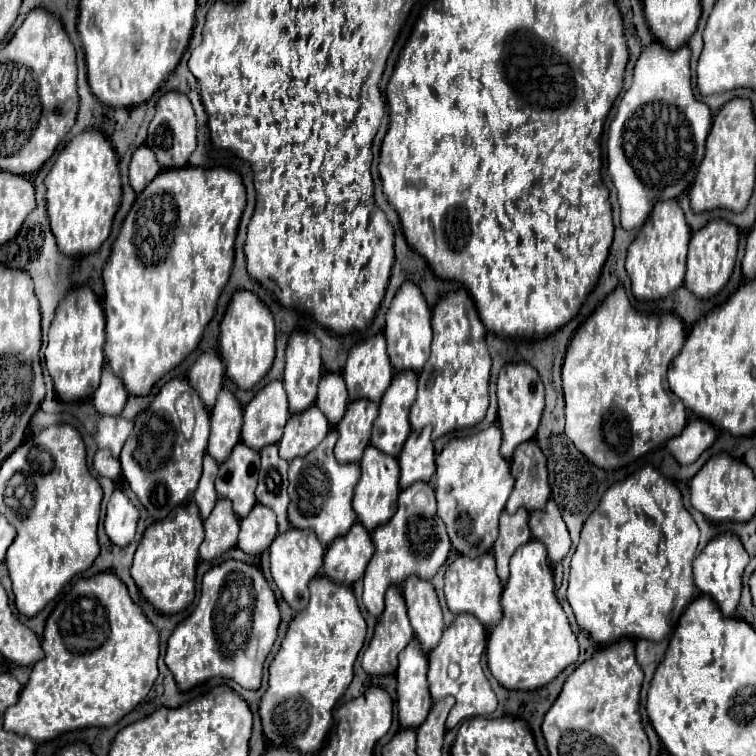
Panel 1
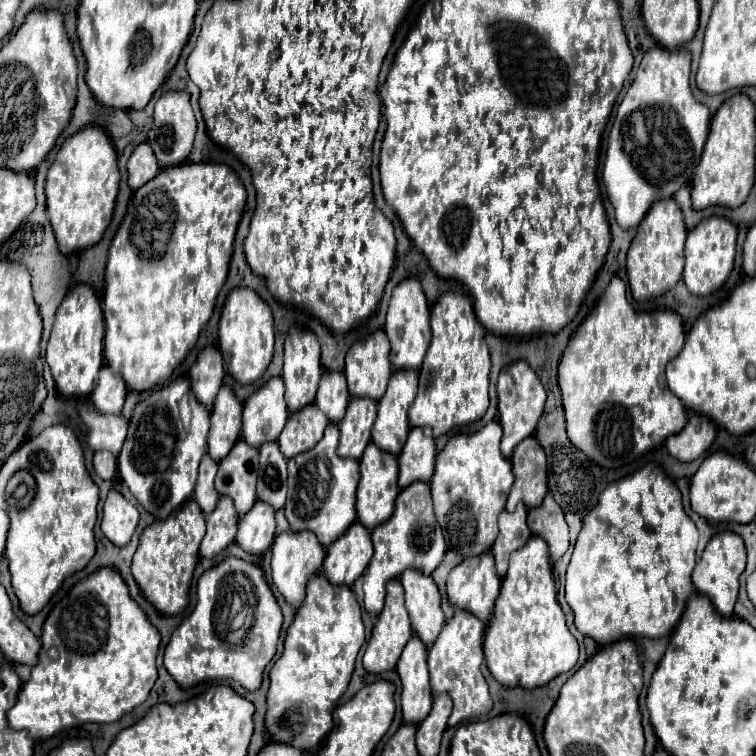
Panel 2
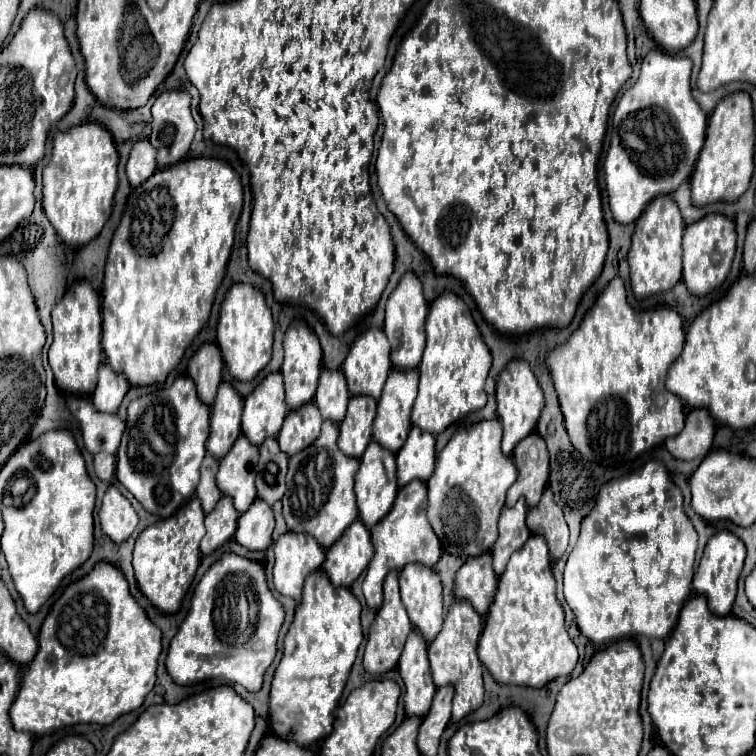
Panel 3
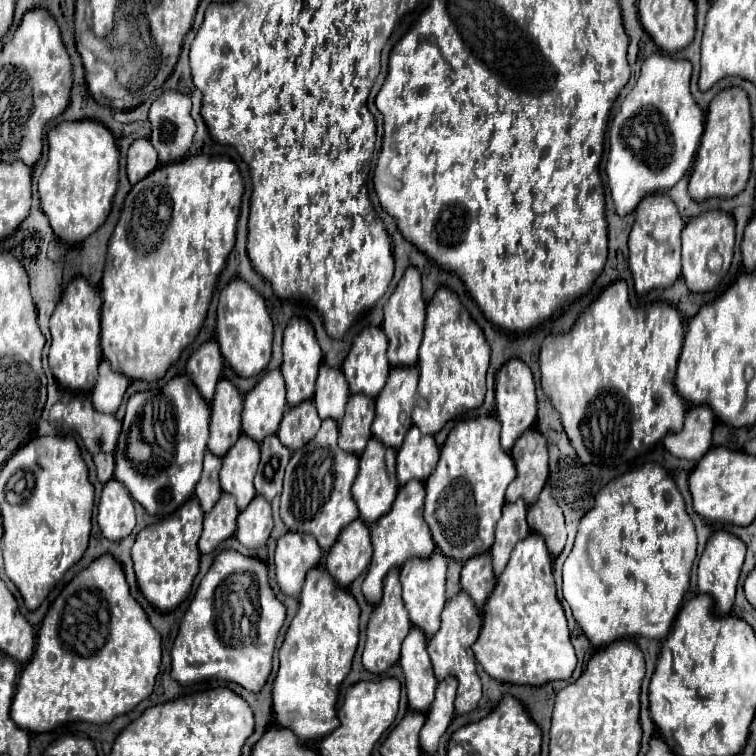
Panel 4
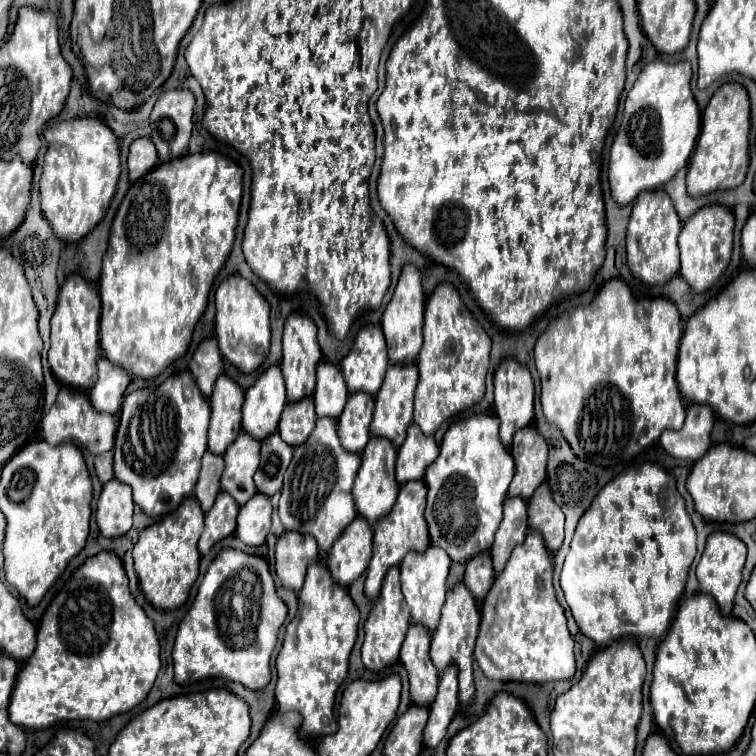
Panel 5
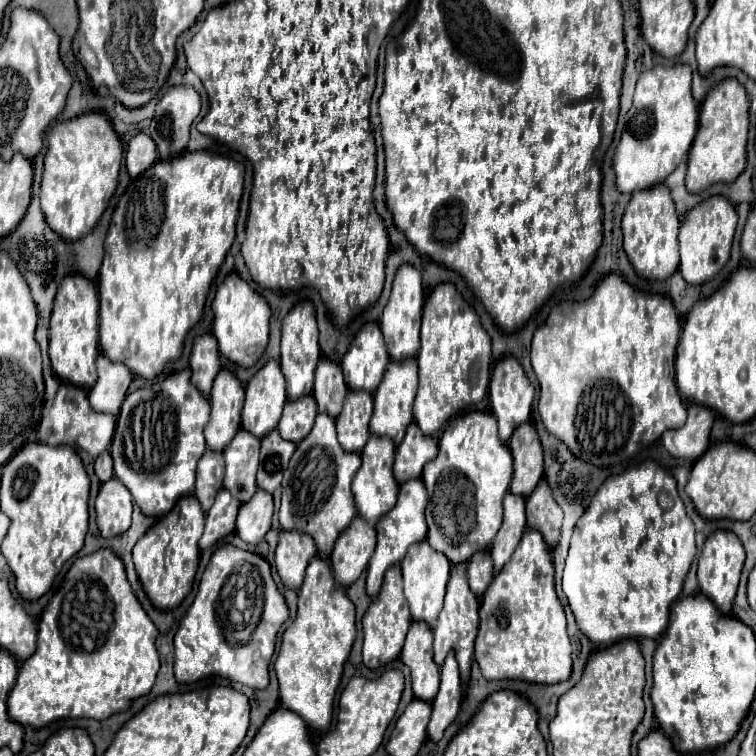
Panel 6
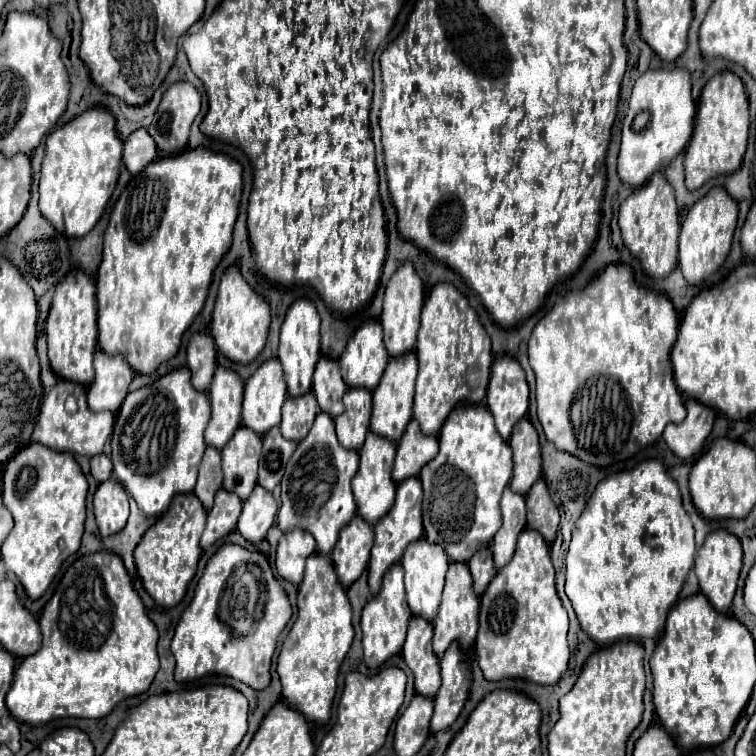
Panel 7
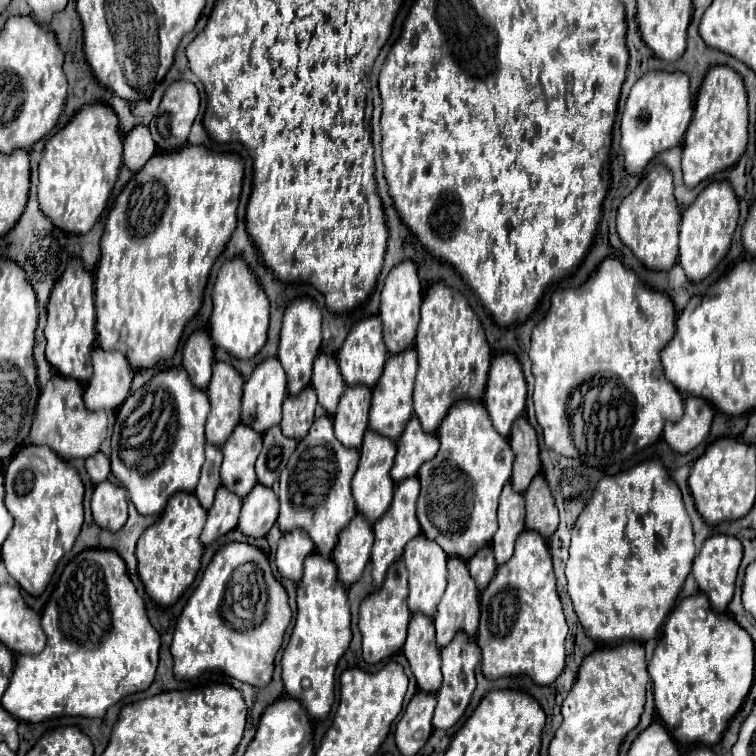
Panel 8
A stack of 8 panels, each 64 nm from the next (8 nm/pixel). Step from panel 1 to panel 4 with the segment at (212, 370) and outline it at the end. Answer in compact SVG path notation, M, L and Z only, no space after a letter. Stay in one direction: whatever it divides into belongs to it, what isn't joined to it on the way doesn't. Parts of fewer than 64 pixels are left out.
M214 340L204 342L188 360L186 372L194 380L200 396L210 402L216 392L216 382L222 374L222 354Z

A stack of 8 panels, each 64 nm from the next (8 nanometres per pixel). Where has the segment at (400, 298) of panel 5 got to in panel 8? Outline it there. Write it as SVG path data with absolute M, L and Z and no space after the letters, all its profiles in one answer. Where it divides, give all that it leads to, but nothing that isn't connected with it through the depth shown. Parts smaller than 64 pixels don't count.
M404 260L392 268L392 272L386 278L380 302L382 302L380 304L380 320L384 326L384 340L386 340L388 352L394 354L394 352L412 348L414 338L416 338L418 320L420 320L420 304L422 304L422 286L420 286L420 278L418 278L414 262Z

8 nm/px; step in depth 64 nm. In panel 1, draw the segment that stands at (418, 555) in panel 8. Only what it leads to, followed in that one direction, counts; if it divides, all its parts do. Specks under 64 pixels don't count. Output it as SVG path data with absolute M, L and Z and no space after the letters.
M412 576L404 584L404 600L420 648L428 654L432 648L438 646L444 632L442 610L436 590L428 580L420 580Z

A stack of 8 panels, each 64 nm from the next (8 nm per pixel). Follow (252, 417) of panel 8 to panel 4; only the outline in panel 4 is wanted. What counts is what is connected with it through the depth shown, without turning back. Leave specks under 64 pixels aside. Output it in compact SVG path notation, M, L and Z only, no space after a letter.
M270 370L246 394L242 412L242 432L254 442L278 432L278 424L286 412L286 390L280 370Z

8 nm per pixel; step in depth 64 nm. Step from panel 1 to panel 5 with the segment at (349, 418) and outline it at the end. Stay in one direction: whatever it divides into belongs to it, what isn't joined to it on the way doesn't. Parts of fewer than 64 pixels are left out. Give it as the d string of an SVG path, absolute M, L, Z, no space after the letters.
M354 392L348 396L344 412L338 420L338 436L342 448L360 454L370 438L370 422L374 412L374 398L366 392Z

